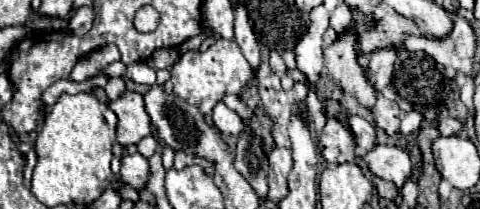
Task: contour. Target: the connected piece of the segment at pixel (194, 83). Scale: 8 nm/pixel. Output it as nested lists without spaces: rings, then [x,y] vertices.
[[[218,38],[214,46],[210,46],[206,52],[200,50],[190,50],[180,56],[180,60],[172,68],[172,84],[174,84],[174,94],[186,100],[188,104],[200,108],[206,116],[212,114],[212,108],[222,102],[226,94],[240,94],[246,84],[250,84],[254,78],[254,70],[244,58],[240,46],[232,40]]]

